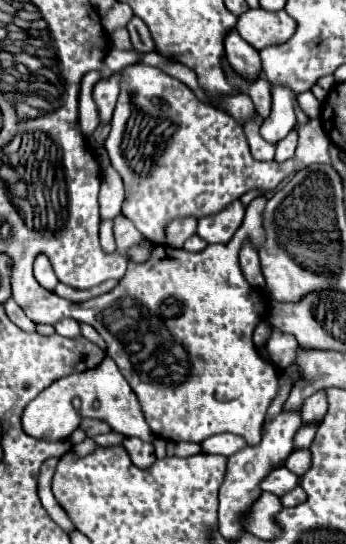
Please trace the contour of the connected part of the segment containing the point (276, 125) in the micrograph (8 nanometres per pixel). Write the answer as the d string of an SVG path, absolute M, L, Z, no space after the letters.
M273 86L273 110L267 120L263 120L259 134L265 142L277 144L283 140L297 124L293 112L293 94L285 86Z

